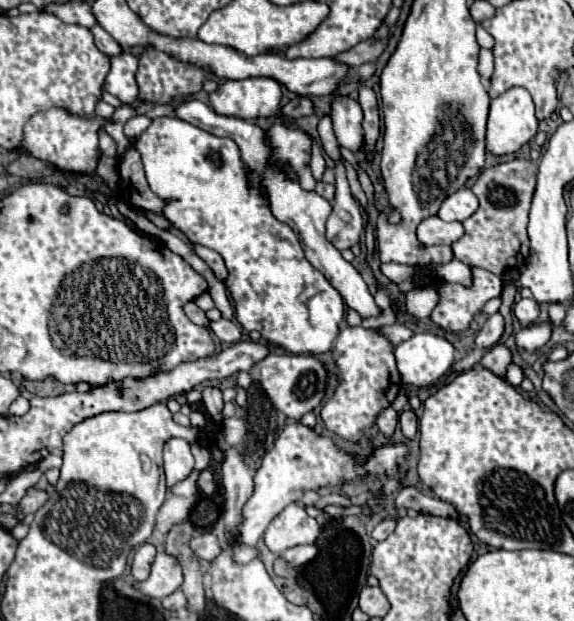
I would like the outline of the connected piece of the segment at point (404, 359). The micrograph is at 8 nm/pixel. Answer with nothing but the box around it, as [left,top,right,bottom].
[395,334,455,388]

